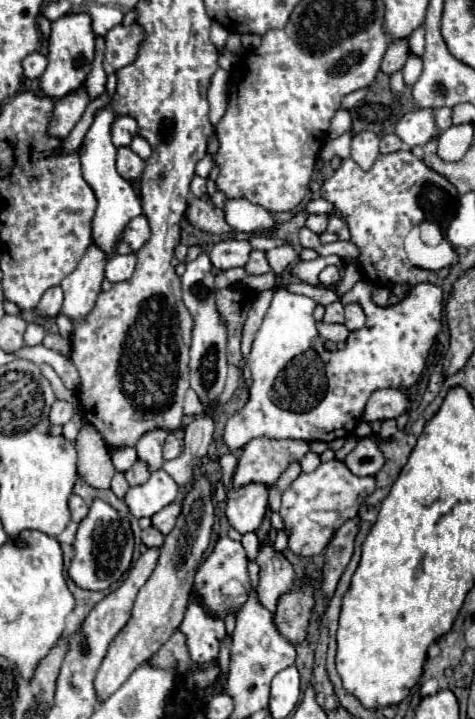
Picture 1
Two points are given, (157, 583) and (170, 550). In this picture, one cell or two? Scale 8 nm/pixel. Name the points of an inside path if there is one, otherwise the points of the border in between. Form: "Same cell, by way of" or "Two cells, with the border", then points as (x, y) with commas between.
Same cell, by way of (169, 567)

